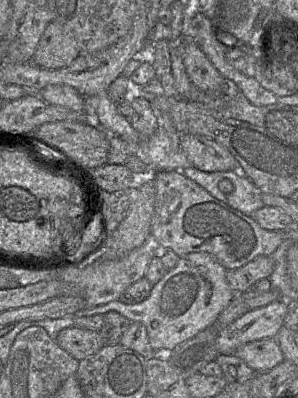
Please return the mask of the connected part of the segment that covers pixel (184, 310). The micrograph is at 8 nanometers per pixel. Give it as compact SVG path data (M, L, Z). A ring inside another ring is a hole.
M189 253L179 258L175 268L167 271L142 302L128 305L115 300L101 306L83 309L76 312L75 316L105 315L110 311L116 311L131 322L140 322L146 327L150 344L157 354L169 353L179 344L213 325L229 305L235 292L231 290L226 274L227 269L211 254Z

